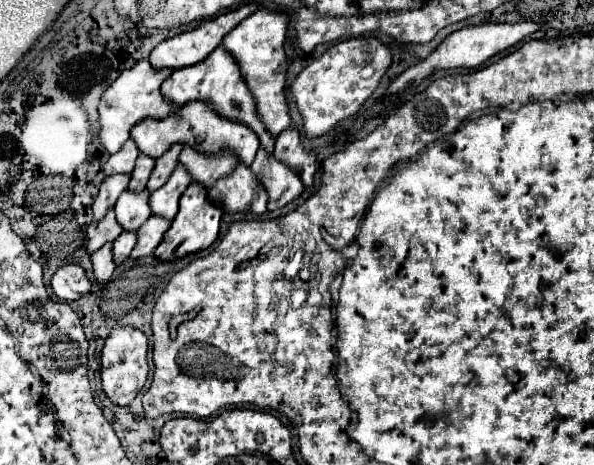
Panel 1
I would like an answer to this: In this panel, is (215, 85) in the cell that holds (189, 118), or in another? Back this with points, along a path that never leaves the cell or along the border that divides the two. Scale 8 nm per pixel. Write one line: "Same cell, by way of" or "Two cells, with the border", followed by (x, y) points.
Two cells, with the border (175, 109), (182, 109), (189, 102), (206, 101), (220, 117), (230, 118), (230, 121), (240, 122), (251, 129)

